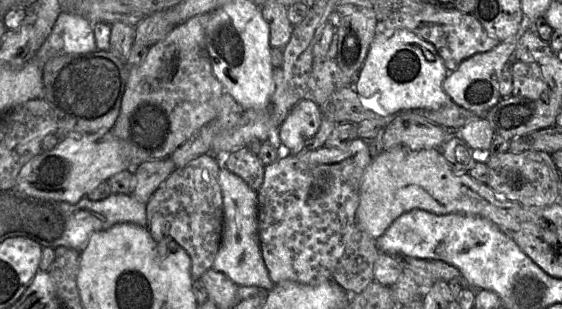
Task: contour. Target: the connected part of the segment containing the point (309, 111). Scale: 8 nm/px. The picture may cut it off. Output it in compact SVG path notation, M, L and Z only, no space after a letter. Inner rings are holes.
M303 99L297 103L279 127L284 153L300 153L320 127L322 113L319 106Z

